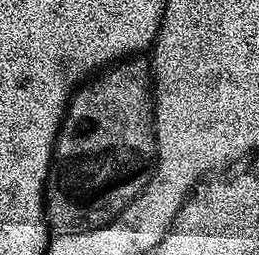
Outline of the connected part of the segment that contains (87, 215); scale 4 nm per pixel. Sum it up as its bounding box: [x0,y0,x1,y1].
[44,55,158,234]

